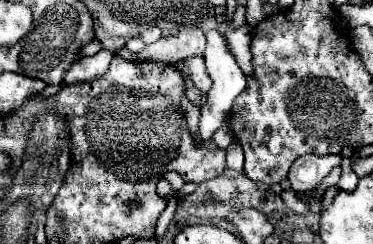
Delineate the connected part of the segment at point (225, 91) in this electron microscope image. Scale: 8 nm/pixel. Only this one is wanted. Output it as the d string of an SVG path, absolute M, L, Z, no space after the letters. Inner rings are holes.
M214 30L206 32L206 52L204 52L204 62L206 62L206 72L212 78L212 88L208 92L208 102L202 106L200 114L200 136L202 140L210 140L212 134L228 122L228 112L232 106L232 100L246 88L246 76L242 74L240 66L236 64L234 56L230 54L226 40L222 34L214 34Z

